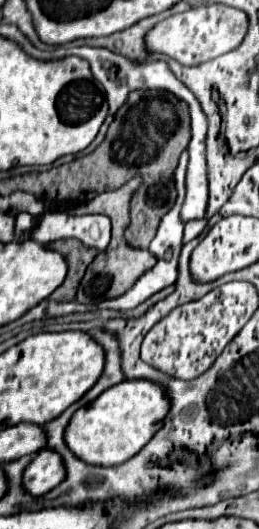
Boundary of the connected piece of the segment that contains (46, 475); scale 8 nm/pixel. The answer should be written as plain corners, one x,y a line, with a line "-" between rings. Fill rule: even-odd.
41,450
23,472
23,488
39,498
65,480
65,468
59,454
53,450

